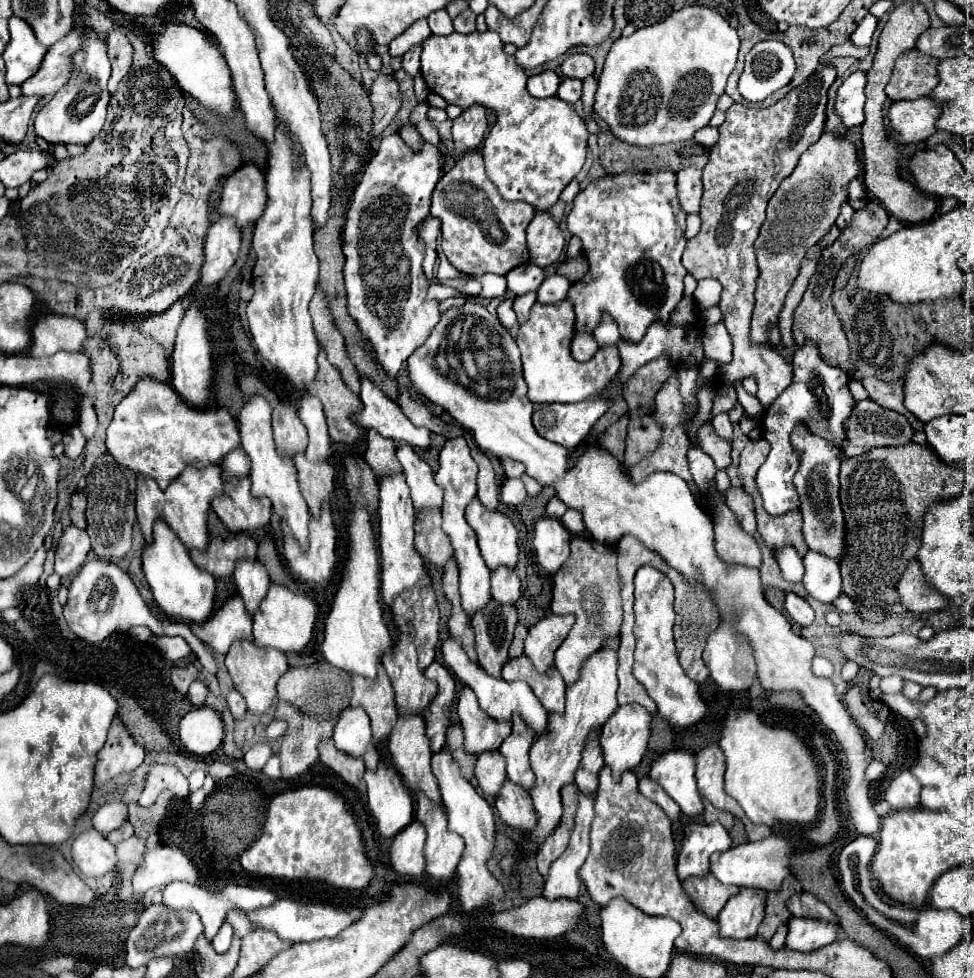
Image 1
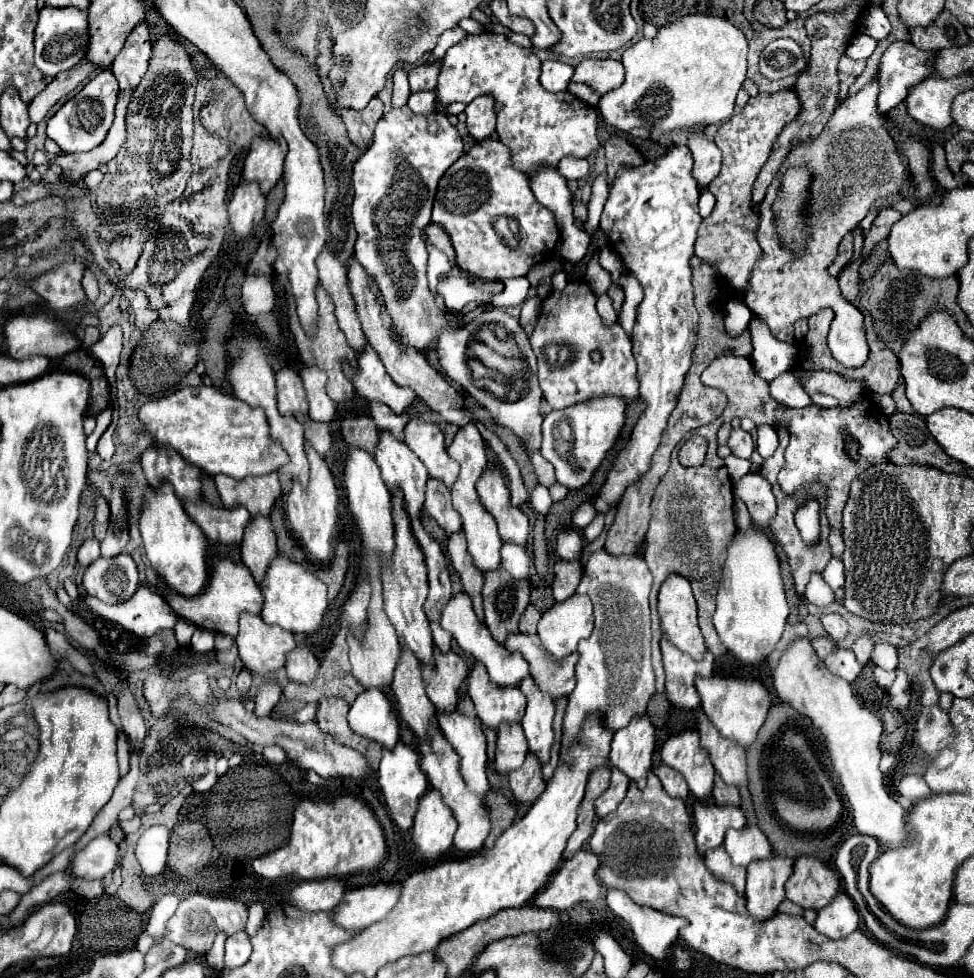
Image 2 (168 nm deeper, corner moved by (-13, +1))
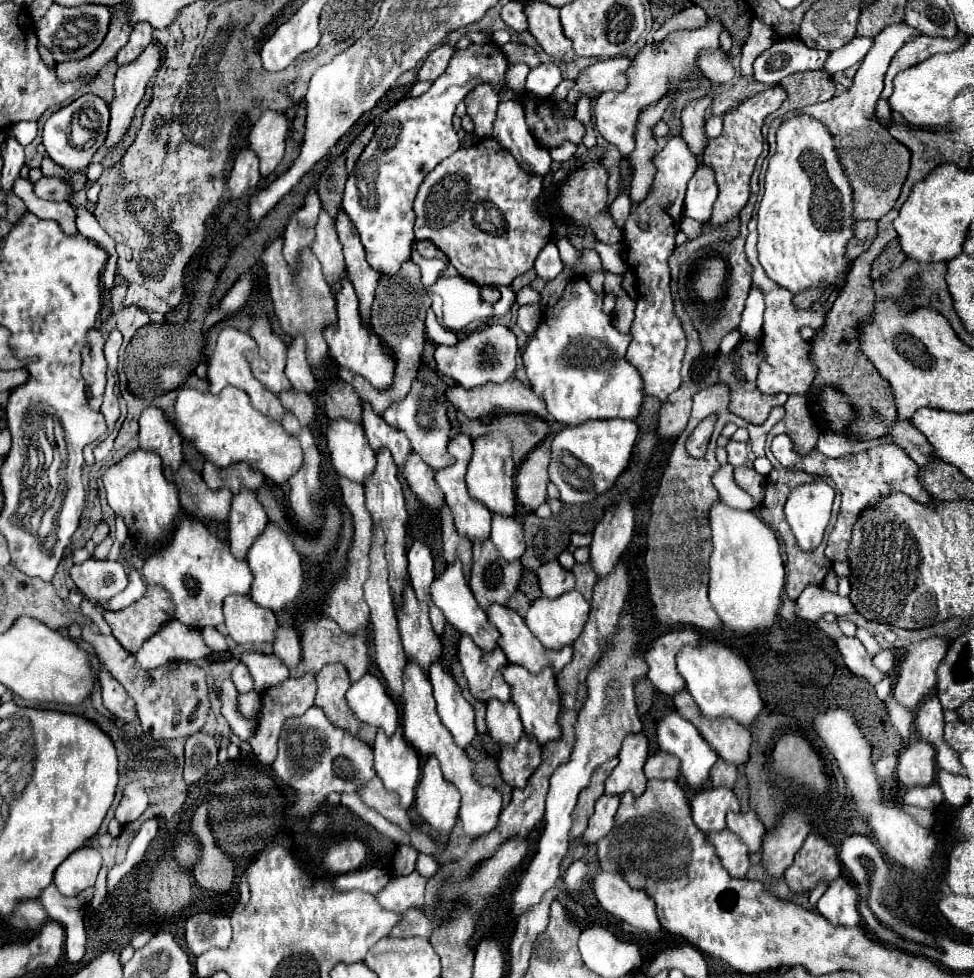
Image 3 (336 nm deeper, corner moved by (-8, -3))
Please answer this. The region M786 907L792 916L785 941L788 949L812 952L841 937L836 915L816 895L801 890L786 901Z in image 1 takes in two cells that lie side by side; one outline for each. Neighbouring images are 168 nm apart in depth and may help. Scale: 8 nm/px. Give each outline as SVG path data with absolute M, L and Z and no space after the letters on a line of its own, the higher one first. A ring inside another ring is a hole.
M801 890L786 901L786 907L792 917L829 920L838 923L836 915L824 900L808 891Z
M791 917L787 935L785 947L801 952L812 952L839 940L841 928L838 923L829 920Z

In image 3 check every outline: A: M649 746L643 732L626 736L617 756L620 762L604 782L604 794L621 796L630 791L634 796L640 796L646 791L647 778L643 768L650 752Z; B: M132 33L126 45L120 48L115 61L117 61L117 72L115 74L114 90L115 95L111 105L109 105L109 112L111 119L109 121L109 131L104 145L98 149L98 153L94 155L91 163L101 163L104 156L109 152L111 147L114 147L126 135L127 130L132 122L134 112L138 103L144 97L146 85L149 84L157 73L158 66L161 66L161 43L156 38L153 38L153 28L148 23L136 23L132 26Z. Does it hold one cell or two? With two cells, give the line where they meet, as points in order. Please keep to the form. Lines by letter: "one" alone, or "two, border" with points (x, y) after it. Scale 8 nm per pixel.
A: one
B: two, border (153, 38), (136, 59), (117, 67)

